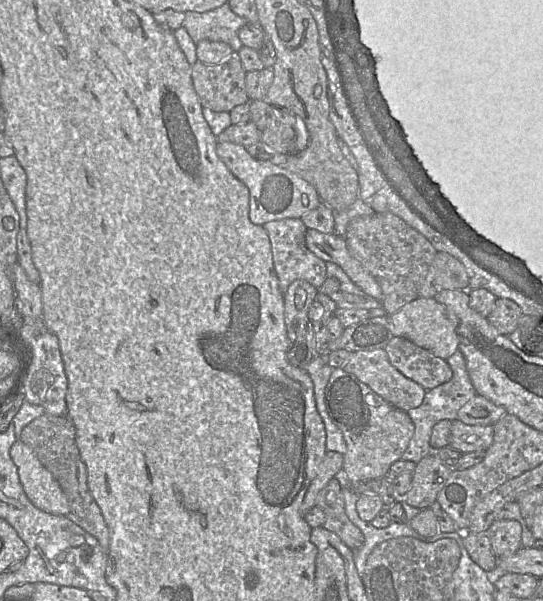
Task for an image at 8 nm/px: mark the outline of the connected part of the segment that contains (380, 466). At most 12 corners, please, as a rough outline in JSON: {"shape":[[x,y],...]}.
{"shape":[[343,368],[325,389],[351,483],[384,478],[408,413]]}

